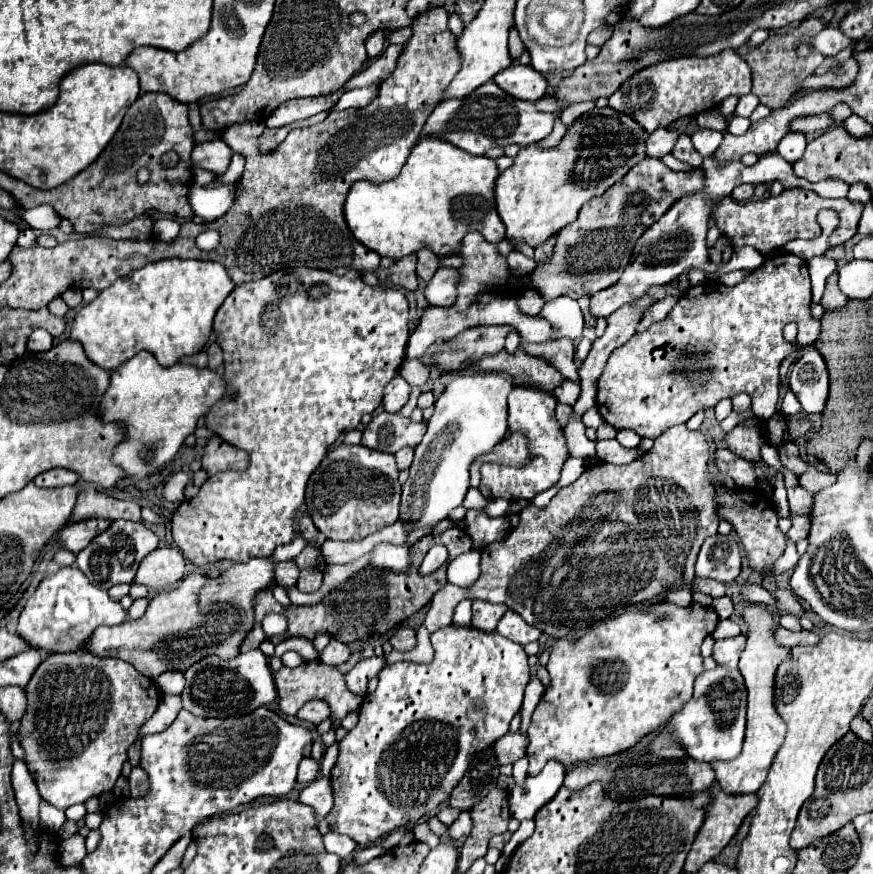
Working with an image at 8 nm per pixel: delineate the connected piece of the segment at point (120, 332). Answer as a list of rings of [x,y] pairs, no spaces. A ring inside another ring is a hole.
[[[181,258],[149,262],[85,304],[71,324],[69,338],[81,342],[89,360],[105,370],[117,368],[141,350],[151,352],[159,364],[171,366],[181,356],[203,350],[213,330],[213,316],[233,288],[235,284],[219,262]]]

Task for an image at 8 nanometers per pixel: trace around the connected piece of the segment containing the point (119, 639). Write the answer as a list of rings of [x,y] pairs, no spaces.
[[[253,558],[247,564],[233,564],[217,578],[193,572],[181,580],[179,588],[153,596],[141,618],[125,620],[117,626],[99,626],[81,650],[101,658],[121,658],[151,680],[157,680],[169,670],[185,672],[191,664],[209,654],[233,658],[239,654],[245,636],[255,624],[255,596],[273,584],[275,562],[271,558]]]

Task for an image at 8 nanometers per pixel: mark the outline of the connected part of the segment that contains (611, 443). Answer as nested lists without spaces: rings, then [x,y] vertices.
[[[597,440],[597,458],[611,464],[629,464],[635,458],[643,456],[643,450],[639,448],[623,448],[617,440]]]

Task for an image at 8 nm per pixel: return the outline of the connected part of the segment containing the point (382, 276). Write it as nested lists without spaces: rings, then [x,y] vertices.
[[[409,254],[401,260],[397,260],[391,268],[383,270],[379,268],[377,272],[363,272],[363,282],[367,284],[397,284],[403,286],[407,290],[415,290],[417,288],[417,274],[415,274],[415,262],[417,256]]]

